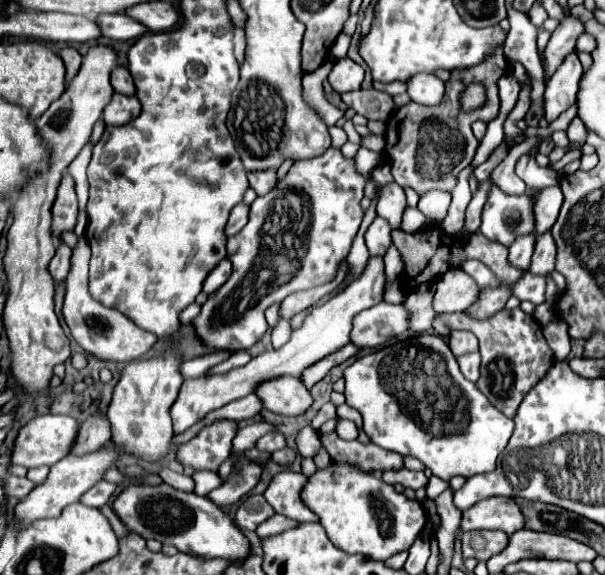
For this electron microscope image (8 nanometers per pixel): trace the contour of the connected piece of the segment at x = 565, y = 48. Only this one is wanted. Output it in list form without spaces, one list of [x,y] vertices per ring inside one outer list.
[[[568,16],[560,22],[560,26],[552,32],[552,38],[544,50],[544,58],[546,58],[546,74],[552,76],[554,70],[558,68],[558,64],[564,60],[566,52],[572,52],[572,48],[576,46],[578,36],[584,32],[584,24],[578,16]]]

